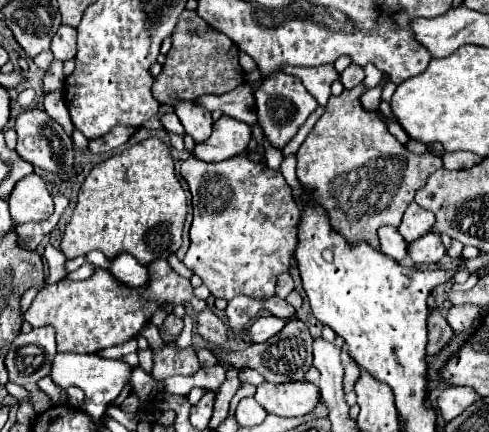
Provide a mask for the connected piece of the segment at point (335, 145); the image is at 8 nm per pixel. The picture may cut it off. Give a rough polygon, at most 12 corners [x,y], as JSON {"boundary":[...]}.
{"boundary":[[366,85],[330,97],[296,175],[348,243],[378,249],[444,163],[408,151]]}

